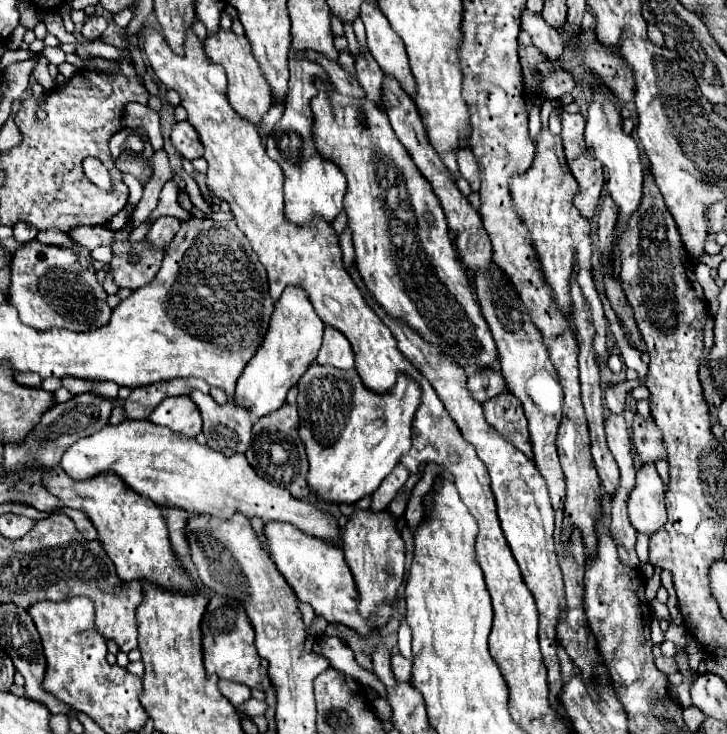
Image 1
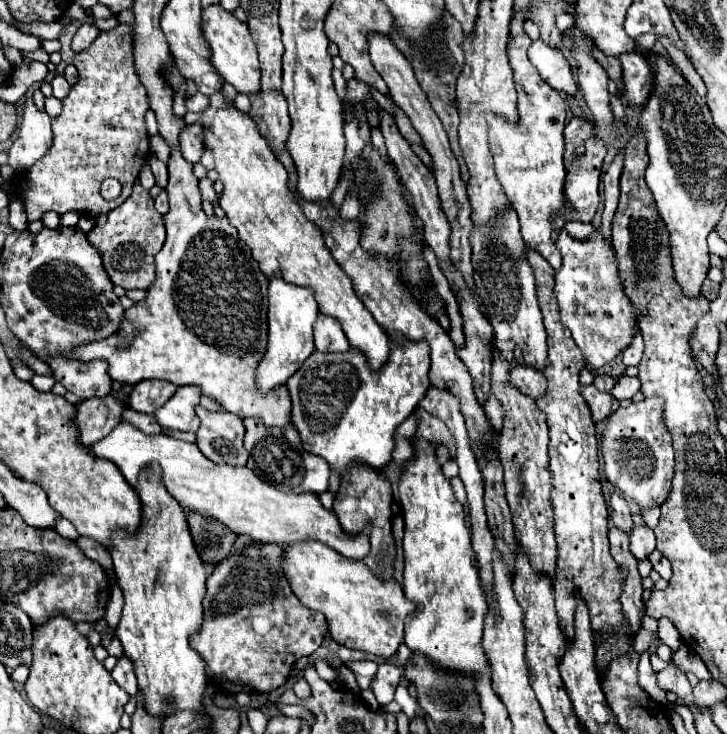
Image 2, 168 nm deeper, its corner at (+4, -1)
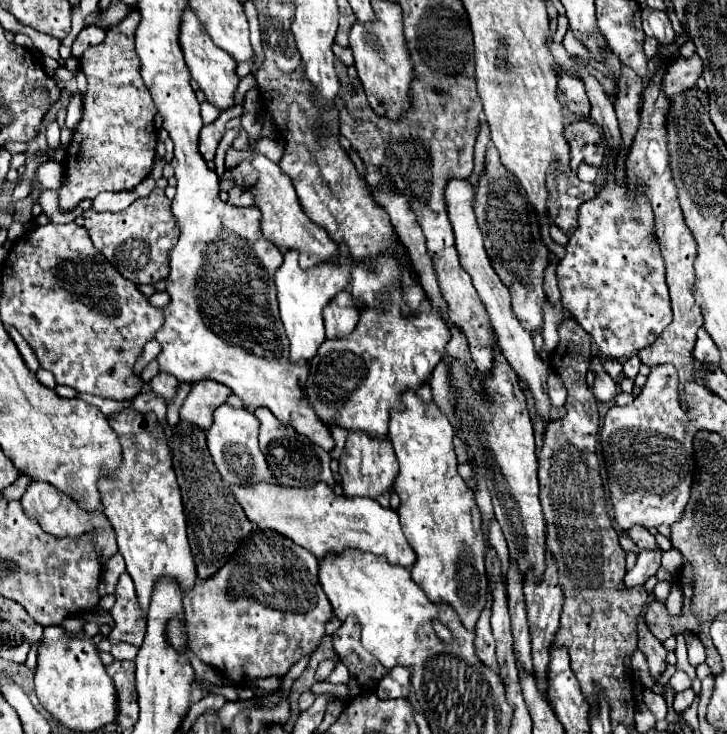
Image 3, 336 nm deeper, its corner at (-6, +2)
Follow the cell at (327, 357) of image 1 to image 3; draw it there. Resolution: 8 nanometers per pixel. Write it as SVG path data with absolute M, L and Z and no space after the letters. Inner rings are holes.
M341 291L341 295L335 295L335 299L331 299L331 303L323 311L323 319L327 339L343 339L355 329L359 313L357 309L353 309L349 291Z

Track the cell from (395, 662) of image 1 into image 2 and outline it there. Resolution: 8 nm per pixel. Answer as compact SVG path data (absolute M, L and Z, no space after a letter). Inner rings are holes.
M387 662L379 666L377 674L371 680L371 692L375 694L379 706L387 706L393 700L399 678L401 678L401 670L395 664Z

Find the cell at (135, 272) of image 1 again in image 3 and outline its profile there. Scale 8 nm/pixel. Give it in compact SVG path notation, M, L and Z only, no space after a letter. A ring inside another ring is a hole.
M155 187L151 195L135 199L127 209L119 213L95 213L89 209L83 217L93 245L101 249L101 253L125 279L133 283L155 283L163 279L163 271L161 271L163 263L167 277L167 263L169 263L167 251L175 247L179 229L171 215L171 201L167 199L163 189Z

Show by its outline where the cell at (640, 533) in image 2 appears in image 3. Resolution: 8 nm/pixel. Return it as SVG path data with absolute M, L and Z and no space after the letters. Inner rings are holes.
M641 549L637 555L637 563L631 571L627 571L625 579L627 579L627 587L631 585L643 585L651 575L657 573L657 569L661 567L661 549Z

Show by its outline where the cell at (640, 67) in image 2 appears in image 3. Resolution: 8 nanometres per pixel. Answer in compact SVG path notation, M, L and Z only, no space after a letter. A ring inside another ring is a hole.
M693 55L691 59L685 57L673 57L665 65L665 77L663 77L663 93L671 99L671 95L685 91L693 87L703 71L703 63L699 55Z

